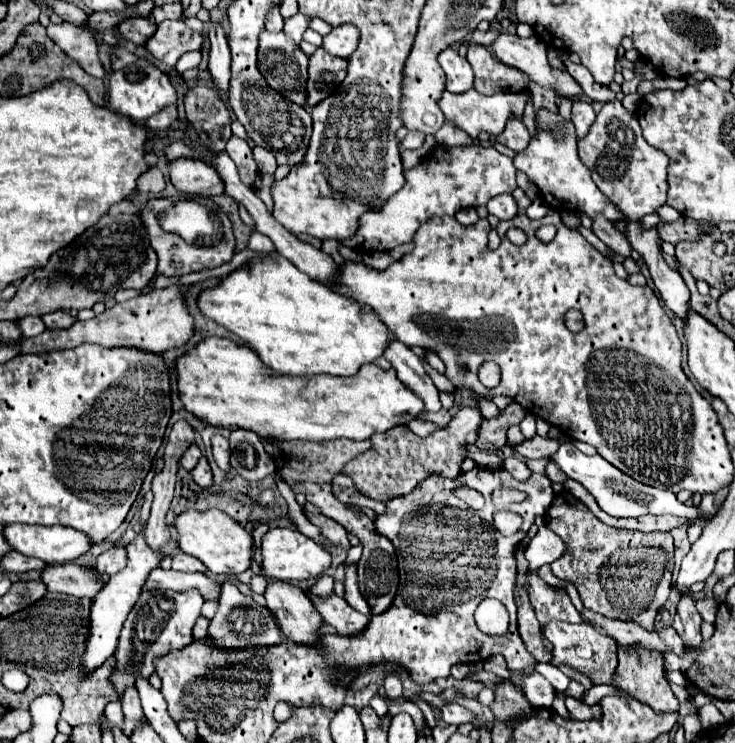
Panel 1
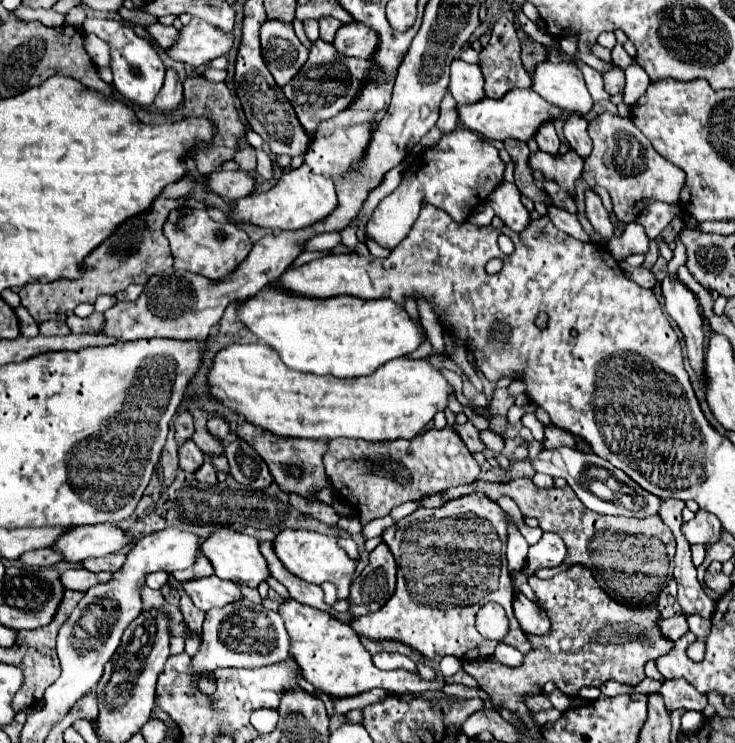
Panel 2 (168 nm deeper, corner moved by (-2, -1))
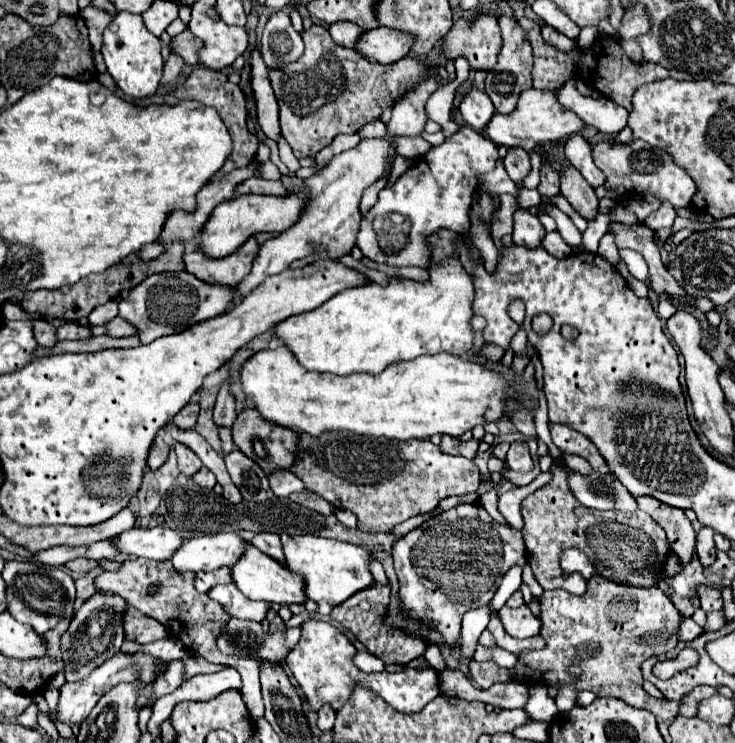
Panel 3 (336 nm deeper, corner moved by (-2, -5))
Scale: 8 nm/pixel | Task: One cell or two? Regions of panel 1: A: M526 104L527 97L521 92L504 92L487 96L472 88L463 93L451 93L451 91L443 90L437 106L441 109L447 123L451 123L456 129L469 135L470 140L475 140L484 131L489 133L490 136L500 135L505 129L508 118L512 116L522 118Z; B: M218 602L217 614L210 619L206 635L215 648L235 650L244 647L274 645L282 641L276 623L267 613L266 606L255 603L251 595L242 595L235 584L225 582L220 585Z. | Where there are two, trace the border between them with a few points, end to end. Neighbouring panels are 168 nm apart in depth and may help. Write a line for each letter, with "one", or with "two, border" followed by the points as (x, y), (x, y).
A: one
B: one

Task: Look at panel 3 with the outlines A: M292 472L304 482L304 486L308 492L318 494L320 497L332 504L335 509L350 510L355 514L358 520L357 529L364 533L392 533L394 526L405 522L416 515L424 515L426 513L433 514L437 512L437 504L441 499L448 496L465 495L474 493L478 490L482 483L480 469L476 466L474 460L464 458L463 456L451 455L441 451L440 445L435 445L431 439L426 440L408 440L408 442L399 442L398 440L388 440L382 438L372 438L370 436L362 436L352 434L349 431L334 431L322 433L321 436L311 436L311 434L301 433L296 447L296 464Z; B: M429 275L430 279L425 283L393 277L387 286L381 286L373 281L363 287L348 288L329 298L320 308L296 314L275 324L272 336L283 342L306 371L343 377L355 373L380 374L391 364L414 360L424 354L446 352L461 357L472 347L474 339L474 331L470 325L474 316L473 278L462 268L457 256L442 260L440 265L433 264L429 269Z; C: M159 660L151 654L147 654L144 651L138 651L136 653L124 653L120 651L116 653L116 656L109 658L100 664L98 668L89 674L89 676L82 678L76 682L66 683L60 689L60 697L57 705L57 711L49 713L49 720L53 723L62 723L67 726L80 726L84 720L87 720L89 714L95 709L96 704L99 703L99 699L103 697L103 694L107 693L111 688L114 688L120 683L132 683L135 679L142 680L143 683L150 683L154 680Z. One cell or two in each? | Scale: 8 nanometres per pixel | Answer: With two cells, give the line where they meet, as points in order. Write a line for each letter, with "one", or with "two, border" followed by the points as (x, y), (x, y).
A: one
B: one
C: one

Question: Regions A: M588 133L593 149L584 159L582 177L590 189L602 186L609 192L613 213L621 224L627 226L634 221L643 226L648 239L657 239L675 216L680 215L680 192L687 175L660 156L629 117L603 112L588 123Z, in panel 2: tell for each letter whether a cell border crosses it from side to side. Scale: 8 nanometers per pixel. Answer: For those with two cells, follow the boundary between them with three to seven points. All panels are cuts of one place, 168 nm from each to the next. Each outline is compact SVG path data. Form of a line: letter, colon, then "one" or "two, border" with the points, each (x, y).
A: two, border (679, 205), (666, 202), (651, 203), (634, 221)

